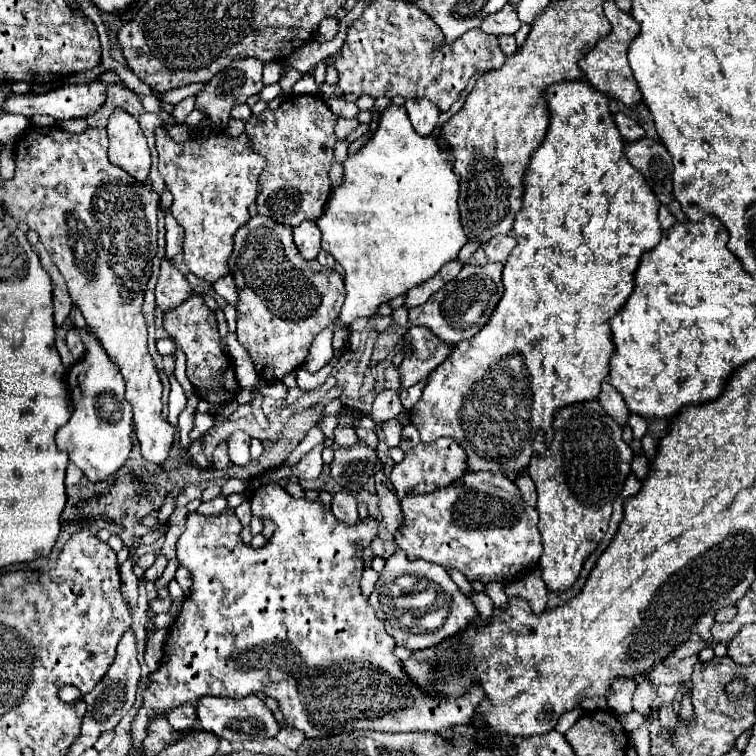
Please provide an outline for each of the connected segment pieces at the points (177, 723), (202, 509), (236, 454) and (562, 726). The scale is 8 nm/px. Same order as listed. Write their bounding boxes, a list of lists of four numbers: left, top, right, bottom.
[[168,706,196,730],[198,496,226,516],[228,430,250,464],[555,707,584,734]]

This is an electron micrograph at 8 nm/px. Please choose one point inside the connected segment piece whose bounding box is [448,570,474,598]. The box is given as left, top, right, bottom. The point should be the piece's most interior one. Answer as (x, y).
(465, 587)

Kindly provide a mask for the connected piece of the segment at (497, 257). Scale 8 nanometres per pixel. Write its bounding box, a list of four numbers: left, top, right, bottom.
[484,234,516,262]

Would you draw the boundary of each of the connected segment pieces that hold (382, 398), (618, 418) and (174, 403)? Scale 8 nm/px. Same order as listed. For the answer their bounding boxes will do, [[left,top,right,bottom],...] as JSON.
[[370,390,402,420],[598,382,630,428],[168,374,187,426]]

